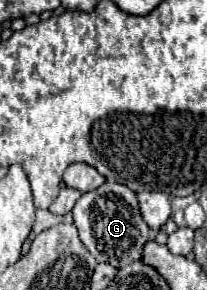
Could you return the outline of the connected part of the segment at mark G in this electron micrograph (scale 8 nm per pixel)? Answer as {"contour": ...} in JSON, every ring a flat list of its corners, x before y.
{"contour":[[106,182,100,188,82,194,72,208,72,218,84,246,96,256,96,260,108,262,116,268,128,266,130,262,142,258,144,244,150,240,150,228,138,210,136,194,118,182]]}

